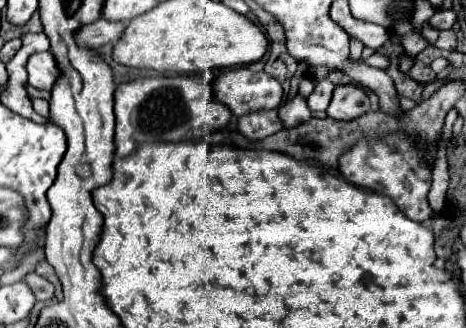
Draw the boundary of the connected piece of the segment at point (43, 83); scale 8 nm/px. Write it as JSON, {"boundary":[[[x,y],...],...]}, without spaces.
{"boundary":[[[49,51],[29,57],[27,71],[29,71],[29,83],[33,87],[45,89],[45,91],[51,91],[49,87],[53,87],[53,83],[59,77],[57,63],[55,63],[55,59],[53,59],[53,55]]]}

